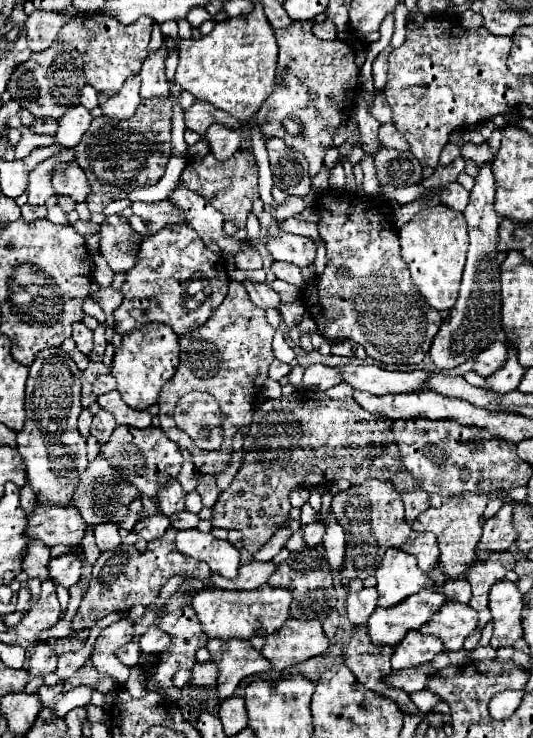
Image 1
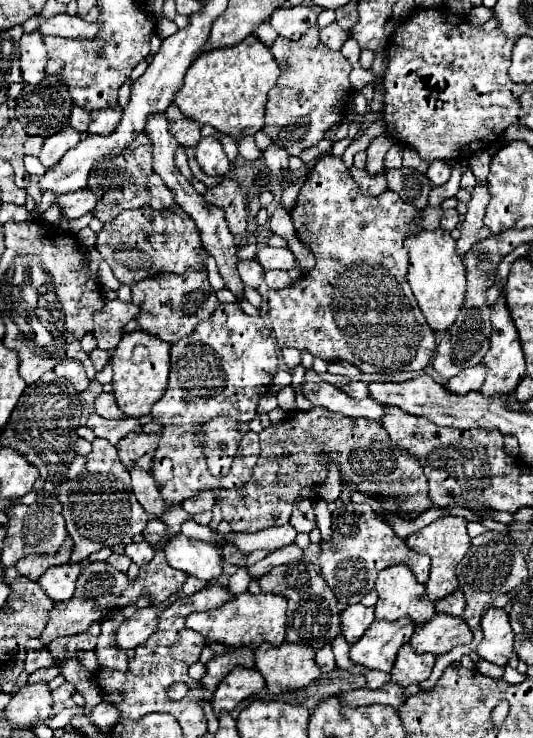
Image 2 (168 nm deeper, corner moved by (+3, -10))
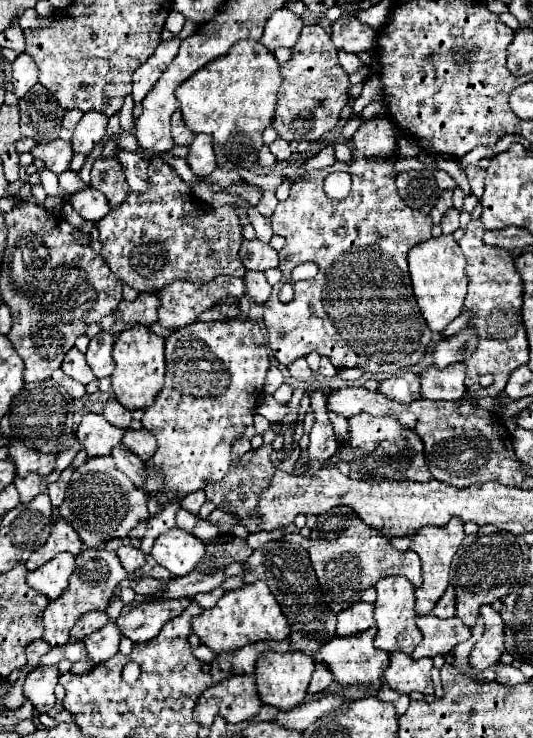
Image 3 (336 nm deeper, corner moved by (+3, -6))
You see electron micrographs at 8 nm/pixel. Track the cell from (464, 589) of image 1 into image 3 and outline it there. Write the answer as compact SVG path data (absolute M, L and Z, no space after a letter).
M451 585L443 593L443 597L437 601L437 605L433 607L431 613L435 617L441 617L441 619L447 619L447 617L453 617L455 615L455 591L453 591Z

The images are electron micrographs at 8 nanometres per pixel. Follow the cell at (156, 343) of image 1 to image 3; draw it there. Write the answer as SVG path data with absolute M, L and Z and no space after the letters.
M135 325L117 337L113 345L115 371L111 375L111 381L113 381L113 391L117 401L129 411L147 409L159 395L159 389L163 387L163 379L165 379L163 349L165 349L165 339L151 333L145 325Z

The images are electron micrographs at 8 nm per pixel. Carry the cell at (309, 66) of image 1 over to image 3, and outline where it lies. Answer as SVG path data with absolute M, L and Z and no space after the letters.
M321 25L303 27L293 55L281 67L283 83L277 93L277 111L273 127L285 141L315 141L323 133L335 129L341 109L347 105L349 73L337 61L337 49L329 33Z

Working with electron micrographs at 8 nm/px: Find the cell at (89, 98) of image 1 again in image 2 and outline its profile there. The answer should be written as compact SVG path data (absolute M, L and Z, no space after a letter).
M73 107L69 121L71 121L71 127L75 127L75 129L81 131L81 133L85 133L87 127L89 127L89 123L91 123L91 117L89 117L89 113L83 111L81 107Z

